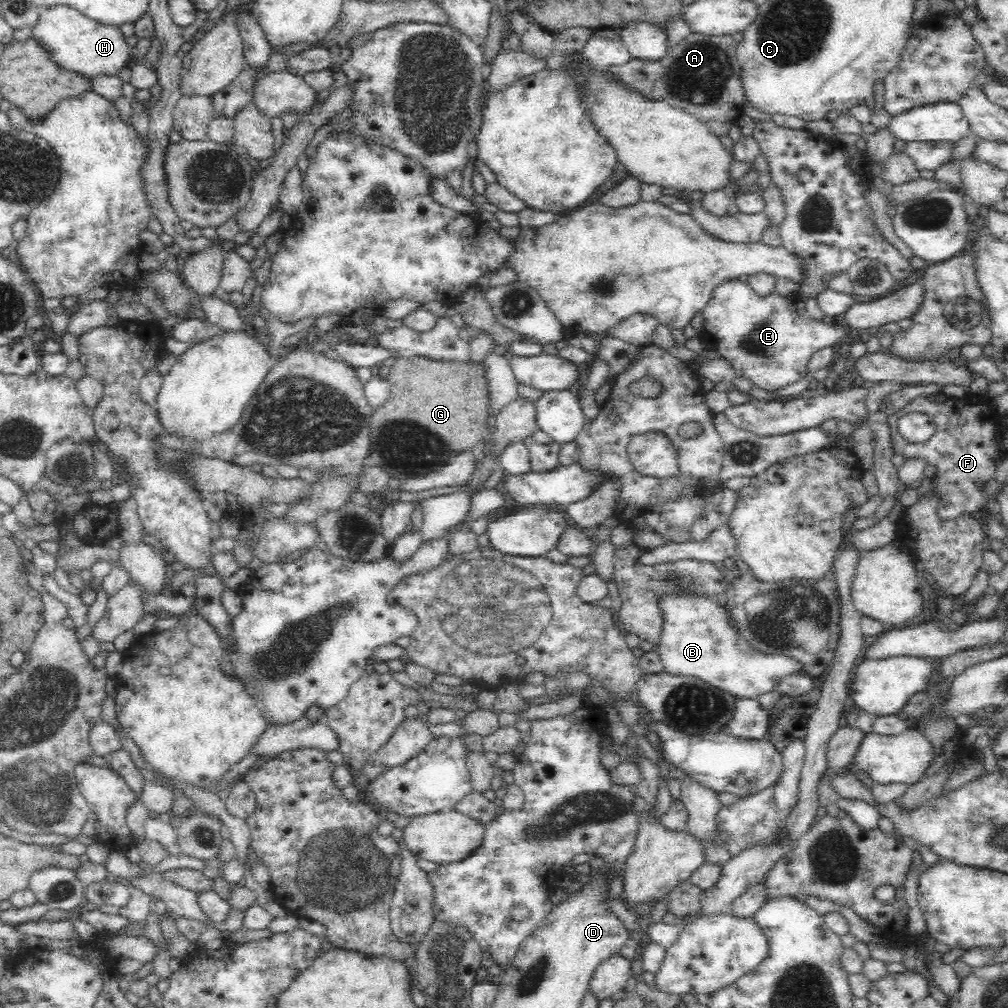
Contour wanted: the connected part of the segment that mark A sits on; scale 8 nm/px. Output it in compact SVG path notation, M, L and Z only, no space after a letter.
M691 32L661 60L630 57L626 64L595 70L610 83L622 84L626 91L636 93L646 101L662 101L689 113L708 125L708 129L718 137L728 135L732 126L738 126L738 118L745 114L745 86L737 57L737 42L732 36L706 36Z

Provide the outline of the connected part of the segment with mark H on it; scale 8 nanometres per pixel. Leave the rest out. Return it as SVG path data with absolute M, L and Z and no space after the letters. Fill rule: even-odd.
M66 4L41 7L38 22L32 30L32 37L40 42L42 48L49 51L55 64L88 78L119 74L128 63L131 47L126 42L127 36L118 25L91 19Z

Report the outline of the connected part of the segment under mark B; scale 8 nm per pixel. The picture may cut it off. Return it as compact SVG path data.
M670 596L662 598L665 628L658 644L663 670L674 676L694 676L737 698L758 698L774 691L776 682L788 674L800 674L799 664L775 654L760 654L739 636L728 610L705 597Z

